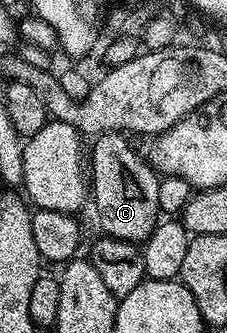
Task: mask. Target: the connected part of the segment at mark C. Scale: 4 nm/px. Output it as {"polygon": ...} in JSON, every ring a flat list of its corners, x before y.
{"polygon":[[125,133,99,134,93,139,94,147,88,150,88,182,92,204,98,210,100,231,105,237,125,240,130,243,143,243,154,231,160,220,159,181,160,175,145,157,134,151,131,139]]}

